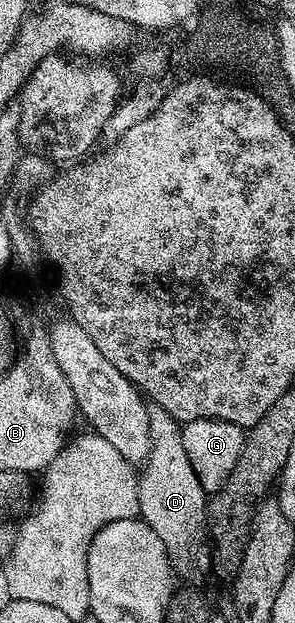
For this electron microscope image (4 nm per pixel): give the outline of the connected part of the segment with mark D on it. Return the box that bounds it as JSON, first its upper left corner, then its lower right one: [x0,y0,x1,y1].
[137,409,211,579]

